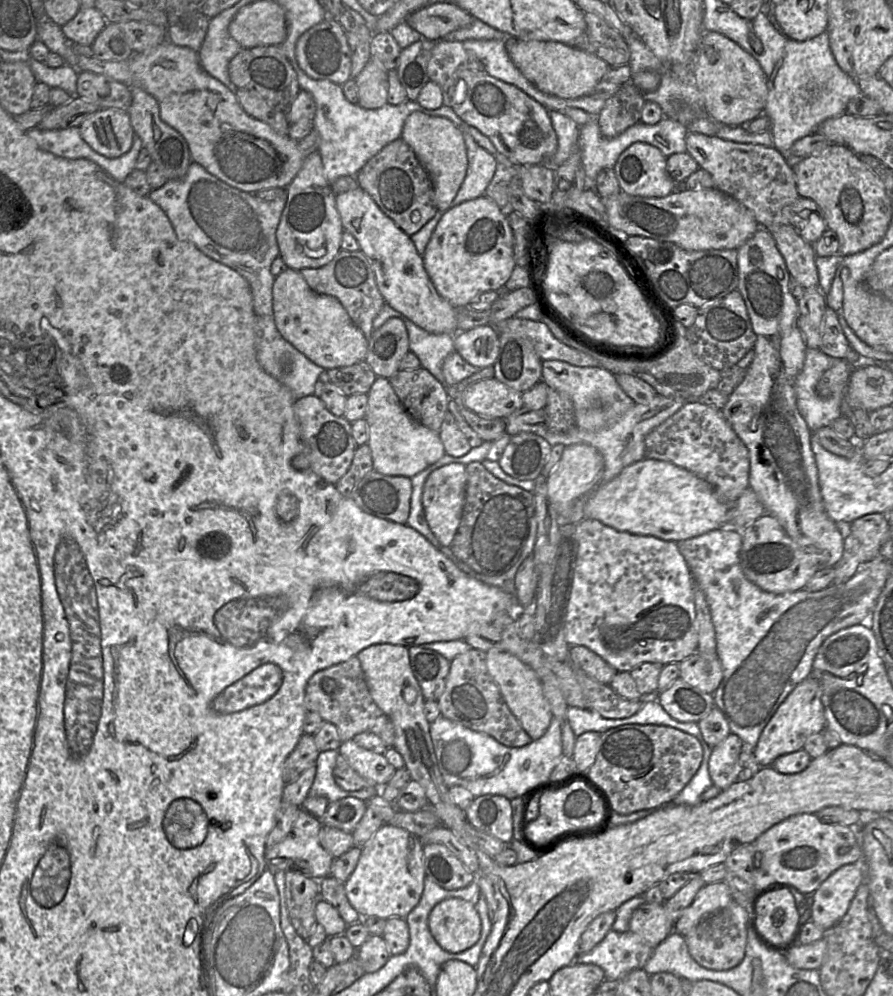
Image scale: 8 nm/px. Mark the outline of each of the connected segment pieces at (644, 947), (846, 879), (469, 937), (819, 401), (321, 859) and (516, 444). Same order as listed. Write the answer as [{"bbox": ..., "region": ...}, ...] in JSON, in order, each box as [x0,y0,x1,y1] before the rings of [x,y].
[{"bbox":[576,930,653,980],"region":[[[610,930],[605,938],[587,953],[579,953],[576,962],[594,964],[603,969],[605,979],[621,980],[635,969],[643,968],[653,948],[639,935]]]},{"bbox":[810,864,866,930],"region":[[[847,864],[827,877],[813,893],[810,921],[827,930],[847,913],[858,887],[866,881],[866,867]]]},{"bbox":[428,898,482,953],"region":[[[447,898],[435,905],[428,925],[436,942],[449,953],[460,953],[474,946],[482,930],[476,906],[461,898]]]},{"bbox":[795,349,844,433],"region":[[[806,349],[803,368],[795,379],[795,392],[797,408],[812,433],[831,426],[835,419],[842,416],[844,394],[827,399],[816,394],[822,374],[840,360],[826,355],[820,349]]]},{"bbox":[266,808,334,880],"region":[[[301,808],[290,833],[281,842],[266,850],[267,869],[274,874],[278,871],[297,869],[315,880],[329,876],[334,858],[320,844],[321,827],[322,824],[318,818]]]},{"bbox":[499,432,551,480],"region":[[[528,432],[511,437],[499,461],[502,470],[521,480],[535,480],[541,473],[551,451],[551,445],[542,437]]]}]

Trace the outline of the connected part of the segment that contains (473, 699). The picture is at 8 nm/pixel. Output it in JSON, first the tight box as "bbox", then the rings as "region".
{"bbox":[437,648,533,747],"region":[[[471,648],[450,662],[445,689],[437,700],[443,717],[487,734],[507,747],[523,747],[533,740],[505,703],[498,685],[488,672],[486,652]]]}

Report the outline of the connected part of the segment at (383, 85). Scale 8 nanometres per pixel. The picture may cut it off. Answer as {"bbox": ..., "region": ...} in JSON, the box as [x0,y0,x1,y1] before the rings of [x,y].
{"bbox":[354,58,388,110],"region":[[[374,58],[354,79],[358,87],[358,105],[367,110],[379,109],[387,103],[388,71]]]}

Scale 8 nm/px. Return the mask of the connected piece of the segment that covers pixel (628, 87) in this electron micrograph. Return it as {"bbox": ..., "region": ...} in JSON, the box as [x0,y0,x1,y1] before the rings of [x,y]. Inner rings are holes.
{"bbox":[597,81,645,139],"region":[[[631,81],[623,84],[597,116],[602,135],[613,139],[638,123],[645,103],[643,93]]]}

